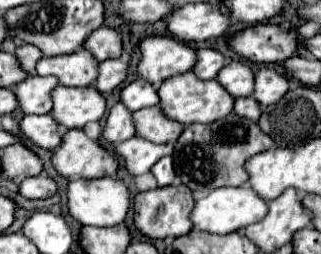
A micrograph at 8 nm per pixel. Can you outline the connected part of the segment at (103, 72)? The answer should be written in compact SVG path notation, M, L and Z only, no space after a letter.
M110 59L110 61L102 61L98 67L98 91L106 93L112 91L116 87L120 87L126 77L128 77L128 63L124 63L122 59Z

